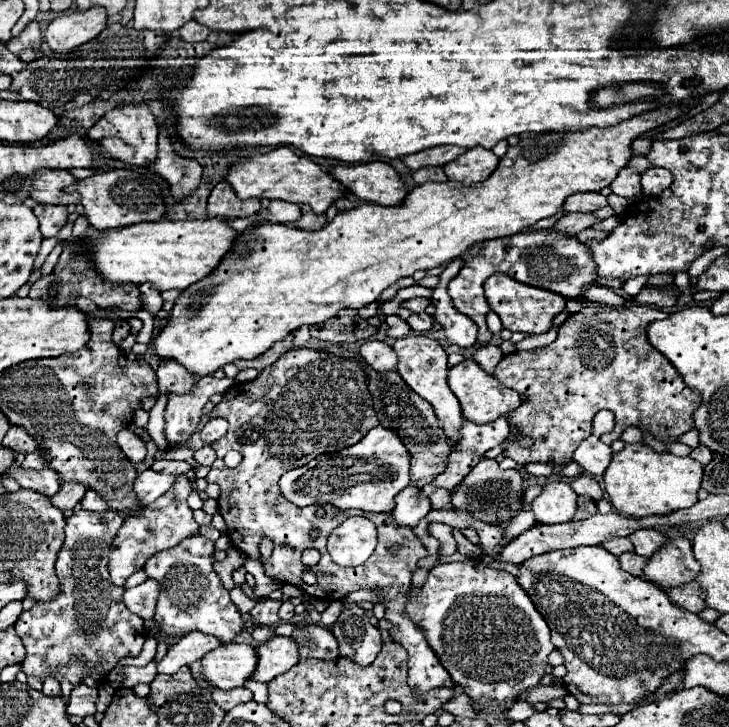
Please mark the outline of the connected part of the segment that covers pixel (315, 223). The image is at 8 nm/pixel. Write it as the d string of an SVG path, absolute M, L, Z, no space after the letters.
M302 204L300 210L302 210L302 216L292 224L294 228L300 228L300 230L320 230L326 224L326 216L324 214L322 216L312 214L310 206L304 206Z

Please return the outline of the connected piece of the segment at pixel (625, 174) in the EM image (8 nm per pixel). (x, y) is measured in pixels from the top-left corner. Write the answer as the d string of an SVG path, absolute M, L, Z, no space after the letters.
M626 166L624 170L620 170L620 174L616 176L616 180L610 184L612 192L624 198L640 198L642 196L642 184L640 184L640 172L636 172L634 168Z

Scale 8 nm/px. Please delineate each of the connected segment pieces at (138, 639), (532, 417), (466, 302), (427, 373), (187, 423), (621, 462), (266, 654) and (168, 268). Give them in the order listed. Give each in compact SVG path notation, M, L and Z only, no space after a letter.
M80 510L78 514L66 520L66 528L64 528L66 540L56 560L56 576L60 580L60 594L50 602L36 602L36 608L32 606L30 610L22 612L18 622L14 624L18 636L22 638L26 646L26 660L22 662L22 670L26 672L26 676L40 676L40 678L62 676L72 686L86 684L86 686L98 688L100 684L104 684L106 674L116 666L118 660L122 660L124 656L140 654L140 648L146 640L144 620L126 608L126 604L122 602L124 588L114 586L108 574L108 550L112 546L116 532L122 528L122 524L124 524L124 518L112 510L106 510L100 514L88 514L88 510Z
M592 304L582 308L578 314L572 314L558 330L556 342L546 348L528 350L528 352L514 352L500 360L494 376L508 388L516 390L518 394L528 394L528 402L524 402L518 410L508 416L508 422L518 426L524 436L534 438L534 446L522 448L520 444L510 444L504 454L516 464L524 466L528 462L540 462L548 466L564 466L572 462L574 450L582 440L592 434L592 420L598 410L606 408L612 410L616 416L616 426L612 432L602 434L600 440L604 444L612 444L622 436L628 426L636 426L640 430L648 430L650 434L658 436L660 442L678 442L682 434L694 428L692 412L700 406L702 398L694 390L690 390L678 370L670 364L670 360L660 354L646 338L646 324L654 320L668 318L666 312L654 306L630 304L622 308Z
M532 230L518 232L504 240L488 240L486 246L480 248L480 252L468 262L464 262L460 272L448 282L448 294L452 298L454 308L460 310L464 316L472 318L472 322L478 326L478 344L488 344L492 338L492 332L486 326L486 314L490 312L490 306L482 290L482 284L492 274L504 272L522 284L556 292L568 300L582 298L584 290L590 284L596 284L598 280L592 252L586 244L578 242L576 236L568 236L558 230Z
M412 334L412 336L396 340L394 350L398 354L398 374L404 378L404 382L416 394L420 394L426 402L432 404L438 420L442 422L442 428L444 428L448 440L452 442L452 446L456 446L458 440L460 440L460 428L464 424L464 416L462 416L458 398L452 394L452 390L450 390L450 386L446 382L446 376L448 376L446 360L448 360L448 356L446 356L444 348L436 340L432 340L428 336Z
M204 376L198 378L196 390L186 396L168 396L168 404L164 410L164 436L168 444L182 444L190 440L190 436L196 432L196 426L202 418L202 408L210 400L212 394L220 390L228 390L234 384L230 378L214 378L214 376Z
M626 444L626 448L614 454L608 470L604 472L604 488L612 506L630 518L666 516L682 508L690 508L698 502L698 490L702 482L702 466L694 458L674 456L670 452L658 454L644 444Z
M272 636L268 642L262 642L254 648L258 662L250 680L270 682L272 678L288 672L294 664L298 664L298 648L292 638Z
M222 218L184 222L160 220L104 232L90 226L82 246L88 250L92 264L96 266L100 276L108 282L150 282L158 290L186 290L190 284L210 276L218 268L222 258L232 250L236 236L238 232L230 228Z

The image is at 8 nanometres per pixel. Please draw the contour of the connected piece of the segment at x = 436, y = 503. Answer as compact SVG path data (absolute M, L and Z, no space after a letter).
M430 484L430 486L426 486L426 488L422 490L422 496L430 498L432 508L446 508L446 506L450 504L450 496L452 496L452 492L446 490L446 488L436 488L436 486Z

